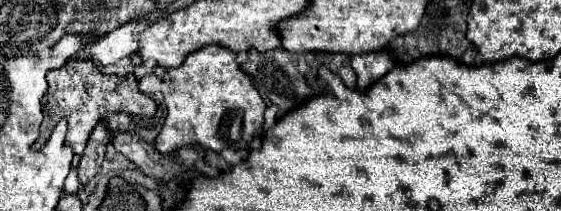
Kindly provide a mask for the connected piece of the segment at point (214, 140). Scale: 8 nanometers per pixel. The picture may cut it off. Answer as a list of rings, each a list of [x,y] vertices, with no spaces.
[[[207,45],[191,53],[181,67],[169,69],[169,91],[163,95],[167,105],[165,125],[157,137],[159,153],[173,153],[187,145],[201,145],[215,153],[223,149],[249,151],[253,139],[263,135],[265,103],[251,79],[241,71],[237,55],[219,45]]]

